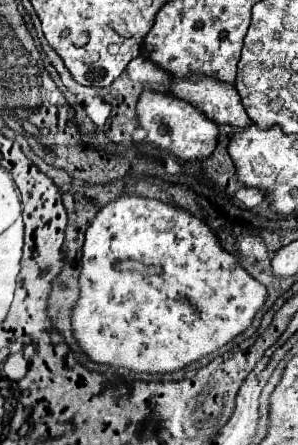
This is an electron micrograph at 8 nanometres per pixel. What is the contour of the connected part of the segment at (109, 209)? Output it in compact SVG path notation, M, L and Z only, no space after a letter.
M141 196L109 202L87 228L79 302L71 312L73 336L85 356L97 364L145 374L171 374L201 360L245 332L263 308L267 288L225 252L215 234L185 210Z

